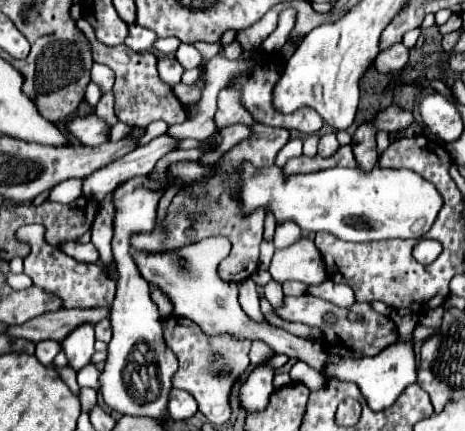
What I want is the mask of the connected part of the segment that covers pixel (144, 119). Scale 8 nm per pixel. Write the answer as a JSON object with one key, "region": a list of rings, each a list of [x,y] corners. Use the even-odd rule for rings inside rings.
{"region":[[[84,18],[76,20],[76,28],[90,40],[94,62],[110,66],[116,74],[114,94],[116,94],[116,116],[120,122],[146,128],[154,120],[164,120],[168,124],[178,124],[186,120],[186,108],[174,98],[172,88],[160,80],[158,70],[156,70],[158,58],[152,52],[132,52],[124,44],[116,48],[108,48],[94,38],[94,30]]]}

